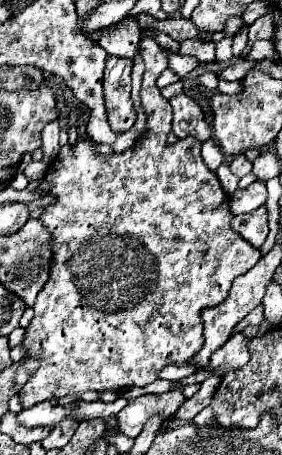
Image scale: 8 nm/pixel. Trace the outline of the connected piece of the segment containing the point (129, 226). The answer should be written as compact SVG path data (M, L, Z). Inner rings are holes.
M151 37L141 39L141 57L145 61L145 73L143 73L143 83L141 83L141 103L143 103L143 111L147 117L147 129L143 133L141 139L137 139L137 143L133 147L129 147L123 153L113 153L113 155L101 155L95 151L97 141L89 139L89 137L79 137L75 141L75 145L61 145L59 153L55 157L55 161L51 163L51 167L47 169L47 175L43 181L47 181L49 187L49 195L55 197L55 203L47 205L41 213L41 221L45 225L45 229L51 235L51 247L53 247L53 259L51 259L51 269L49 269L49 279L45 283L45 287L39 291L37 301L33 305L35 317L29 323L29 327L25 329L25 337L21 341L21 347L25 349L23 359L31 357L31 359L39 359L41 365L39 369L27 379L25 387L19 393L19 401L23 405L23 409L29 409L41 401L51 401L51 399L59 399L59 397L75 397L81 395L85 391L121 391L125 387L143 387L149 385L157 379L159 371L165 365L183 365L189 361L189 355L193 357L201 345L203 345L203 319L201 319L201 311L207 307L215 307L219 303L225 301L231 283L237 275L243 275L245 271L249 271L259 259L261 253L259 249L255 249L251 243L247 243L245 239L241 239L233 229L231 229L231 211L229 211L229 203L227 203L227 195L223 193L219 179L213 171L209 171L209 167L205 165L203 157L201 157L201 143L197 143L197 139L193 137L185 137L179 139L173 145L167 145L167 133L171 127L171 105L169 101L159 93L159 87L155 85L157 77L161 75L163 69L167 69L167 55L165 49Z

